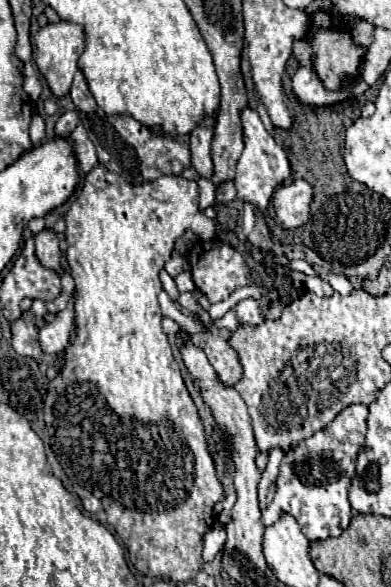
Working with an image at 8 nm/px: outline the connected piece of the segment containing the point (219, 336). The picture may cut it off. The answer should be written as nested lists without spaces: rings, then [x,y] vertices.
[[[215,321],[205,323],[205,329],[207,331],[201,333],[185,333],[181,329],[177,333],[177,347],[181,347],[183,343],[197,345],[207,355],[221,385],[235,387],[235,383],[241,379],[241,359],[229,345],[229,337],[233,335],[233,331],[217,327]]]

